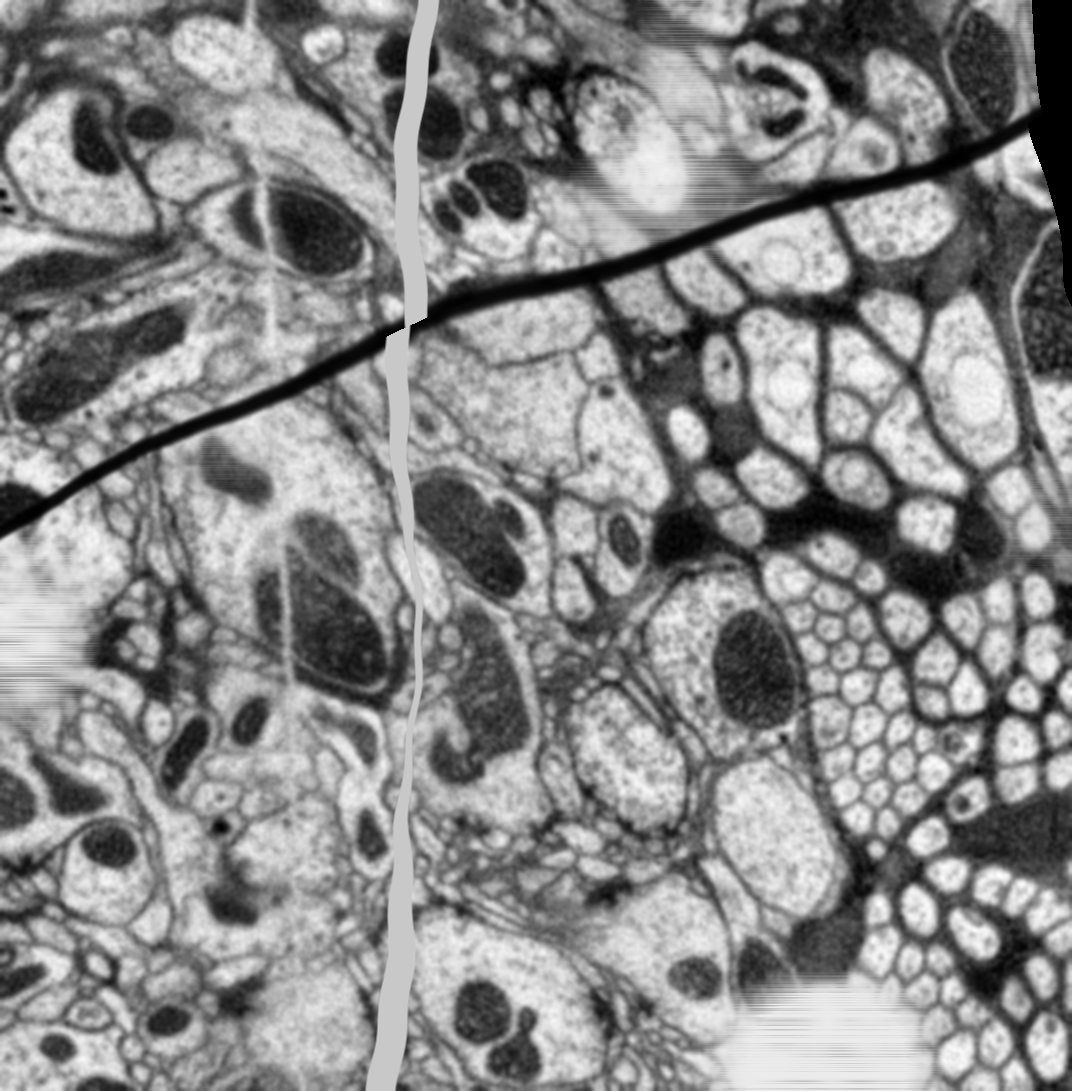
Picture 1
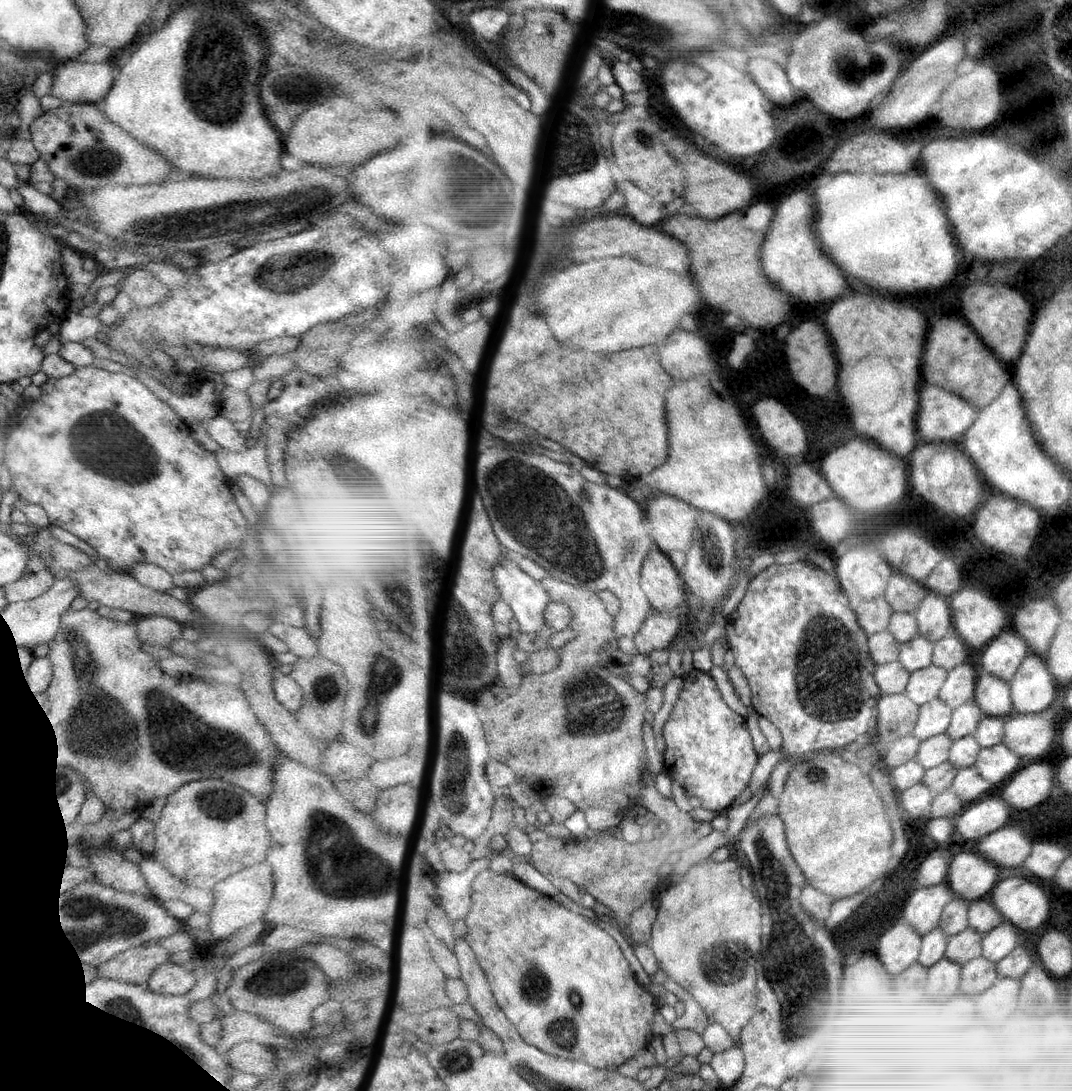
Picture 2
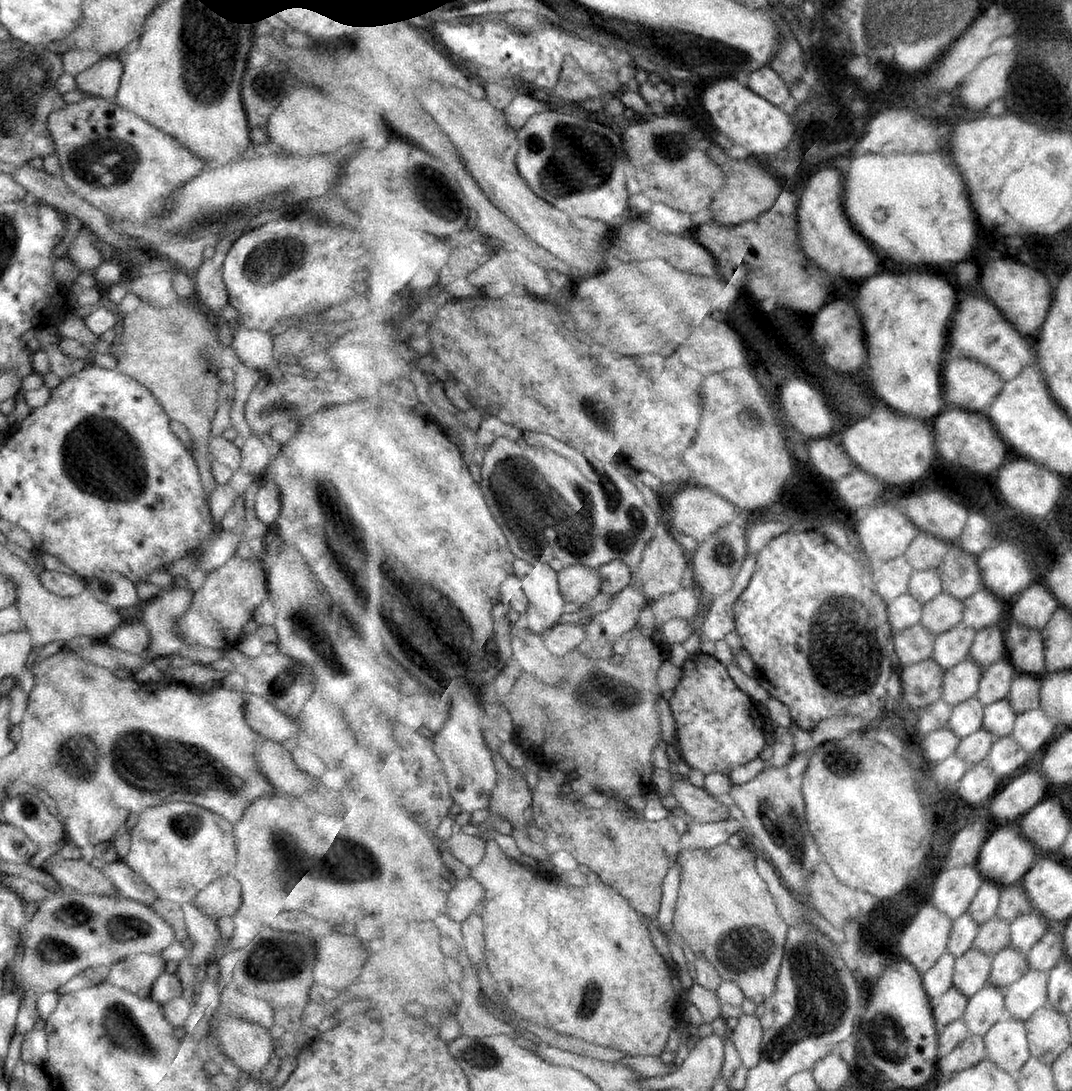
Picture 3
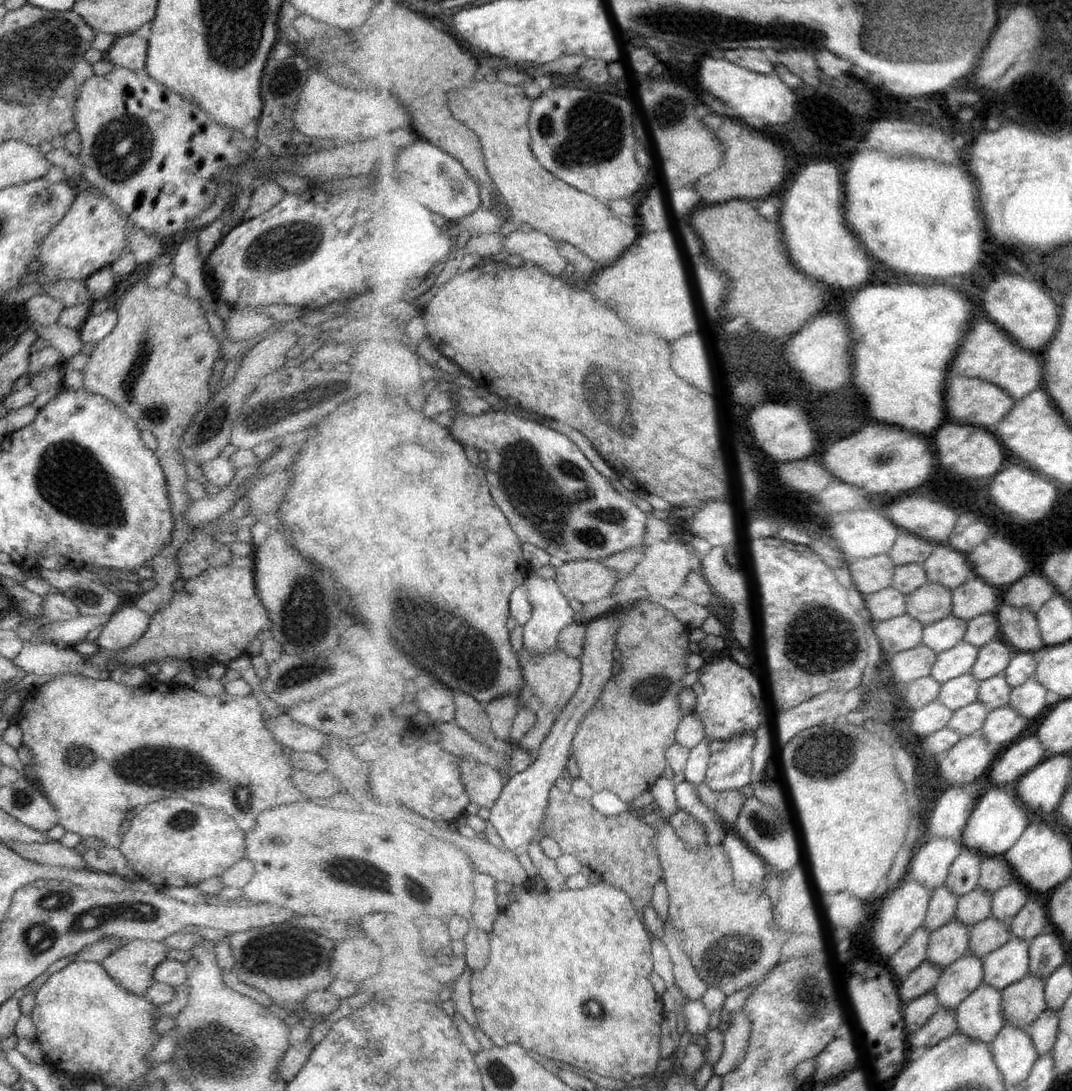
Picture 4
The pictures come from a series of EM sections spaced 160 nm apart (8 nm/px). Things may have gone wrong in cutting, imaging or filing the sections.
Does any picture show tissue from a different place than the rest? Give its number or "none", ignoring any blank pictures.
none

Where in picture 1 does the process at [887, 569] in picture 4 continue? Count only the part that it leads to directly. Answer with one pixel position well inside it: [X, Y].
[799, 617]

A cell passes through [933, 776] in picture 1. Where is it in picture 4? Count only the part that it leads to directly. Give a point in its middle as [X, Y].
[1030, 700]

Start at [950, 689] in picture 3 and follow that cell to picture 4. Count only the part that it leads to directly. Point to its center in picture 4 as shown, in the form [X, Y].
[953, 663]

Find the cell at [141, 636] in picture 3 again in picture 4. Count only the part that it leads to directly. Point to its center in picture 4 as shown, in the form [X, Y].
[122, 631]

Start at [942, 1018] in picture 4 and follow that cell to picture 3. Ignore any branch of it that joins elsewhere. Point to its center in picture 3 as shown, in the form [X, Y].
[973, 1052]

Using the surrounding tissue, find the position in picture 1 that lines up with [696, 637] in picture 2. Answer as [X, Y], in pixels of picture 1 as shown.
[609, 649]

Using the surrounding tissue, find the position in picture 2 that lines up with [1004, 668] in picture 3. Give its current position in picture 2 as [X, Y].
[980, 699]

